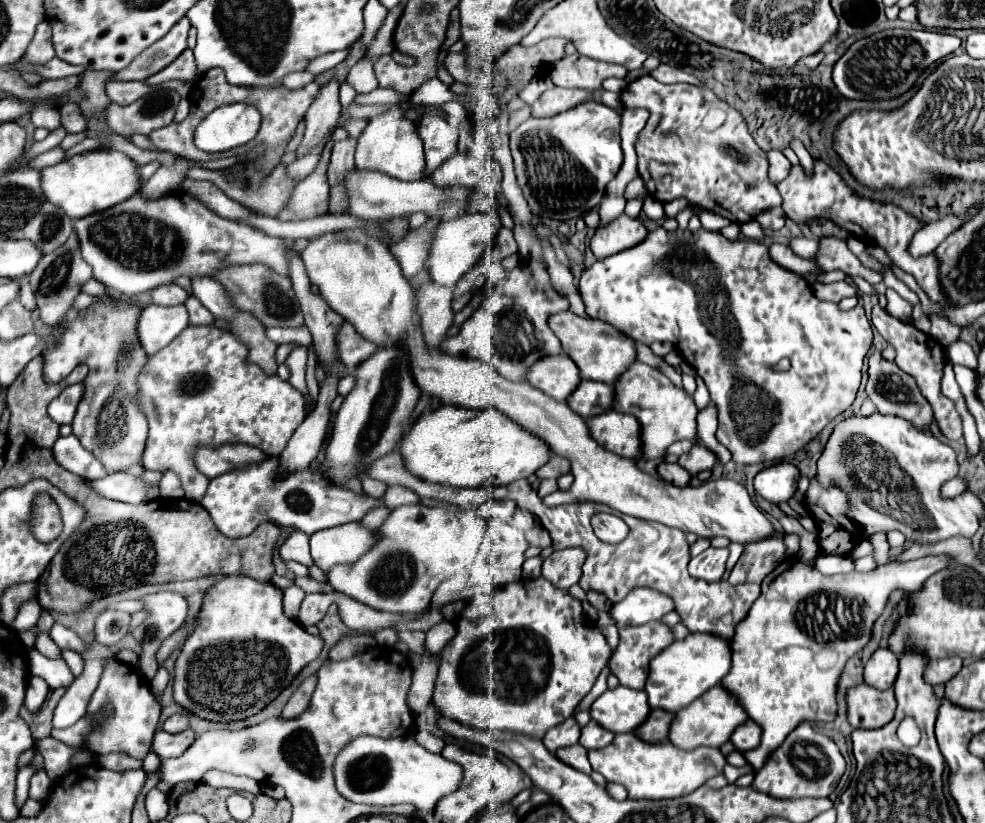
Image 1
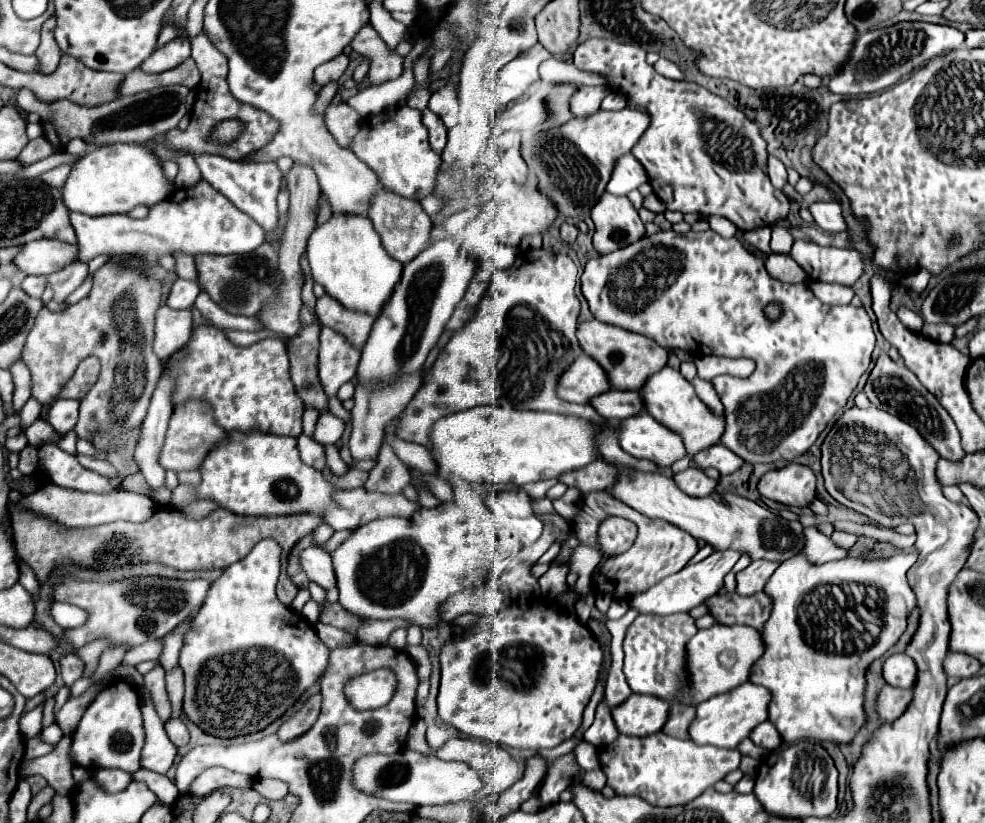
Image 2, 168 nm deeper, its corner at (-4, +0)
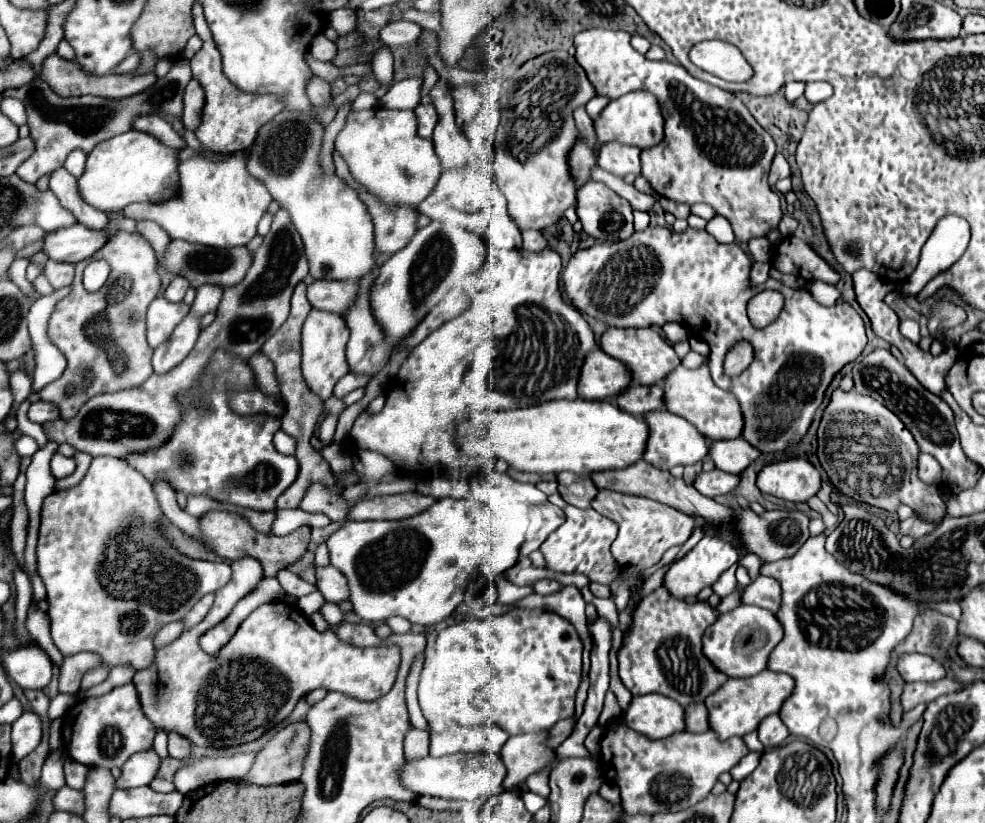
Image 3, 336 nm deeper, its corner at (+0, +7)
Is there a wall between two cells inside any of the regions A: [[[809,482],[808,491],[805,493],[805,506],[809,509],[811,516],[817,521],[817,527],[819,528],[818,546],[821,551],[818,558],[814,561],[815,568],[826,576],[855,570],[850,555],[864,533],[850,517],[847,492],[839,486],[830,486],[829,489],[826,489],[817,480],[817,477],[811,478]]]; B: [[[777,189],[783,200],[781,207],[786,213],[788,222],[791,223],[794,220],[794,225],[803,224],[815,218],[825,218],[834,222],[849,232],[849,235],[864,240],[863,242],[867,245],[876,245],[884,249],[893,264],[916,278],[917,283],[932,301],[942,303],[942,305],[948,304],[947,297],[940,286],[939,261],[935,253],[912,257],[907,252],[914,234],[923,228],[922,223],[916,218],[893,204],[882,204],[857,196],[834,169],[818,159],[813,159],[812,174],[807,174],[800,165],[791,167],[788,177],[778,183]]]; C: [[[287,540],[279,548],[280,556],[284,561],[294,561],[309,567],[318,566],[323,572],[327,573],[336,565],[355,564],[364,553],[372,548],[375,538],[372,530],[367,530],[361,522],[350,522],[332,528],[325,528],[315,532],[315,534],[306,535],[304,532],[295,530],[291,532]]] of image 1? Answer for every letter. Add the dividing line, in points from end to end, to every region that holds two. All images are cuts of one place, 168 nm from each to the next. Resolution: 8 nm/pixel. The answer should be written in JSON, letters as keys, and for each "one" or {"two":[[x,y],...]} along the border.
{"A":{"two":[[821,553],[835,554],[849,556]]},"B":"one","C":{"two":[[309,535],[308,546],[314,564]]}}

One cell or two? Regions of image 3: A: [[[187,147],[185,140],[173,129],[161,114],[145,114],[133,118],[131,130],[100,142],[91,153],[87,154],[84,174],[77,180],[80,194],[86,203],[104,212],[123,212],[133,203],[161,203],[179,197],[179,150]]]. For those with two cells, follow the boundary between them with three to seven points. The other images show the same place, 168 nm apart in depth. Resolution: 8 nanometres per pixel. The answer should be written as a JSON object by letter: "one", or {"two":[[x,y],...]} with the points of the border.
{"A":{"two":[[131,129],[135,128],[149,132],[169,146],[179,149]]}}

